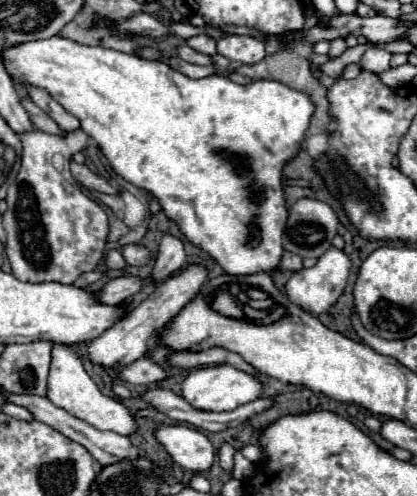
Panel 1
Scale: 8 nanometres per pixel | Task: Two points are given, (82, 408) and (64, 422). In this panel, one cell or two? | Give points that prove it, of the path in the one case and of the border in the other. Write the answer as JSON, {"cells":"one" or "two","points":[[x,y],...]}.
{"cells":"two","points":[[46,396],[54,405],[65,409],[70,415],[86,421],[86,423],[100,431],[113,431],[118,433],[118,435],[129,436]]}

